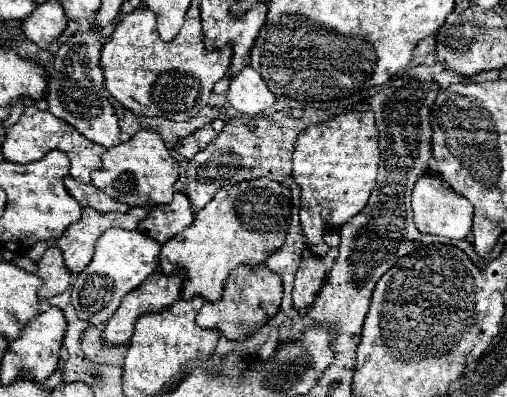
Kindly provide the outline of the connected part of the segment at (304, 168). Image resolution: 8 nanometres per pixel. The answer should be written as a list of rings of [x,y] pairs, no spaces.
[[[345,112],[327,122],[313,124],[299,134],[293,154],[293,178],[301,186],[301,226],[303,226],[305,242],[315,254],[321,256],[323,252],[327,252],[327,244],[323,240],[327,230],[341,228],[341,224],[345,224],[349,218],[353,218],[365,208],[369,194],[375,186],[377,168],[379,168],[377,142],[379,142],[379,130],[375,126],[373,112]]]

